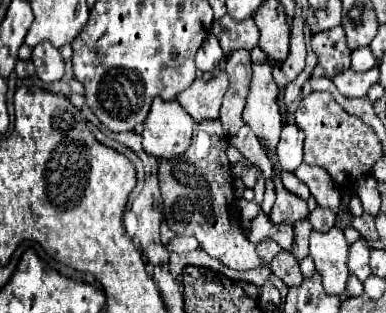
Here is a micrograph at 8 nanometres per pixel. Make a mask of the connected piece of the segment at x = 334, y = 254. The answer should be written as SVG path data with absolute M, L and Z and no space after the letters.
M333 227L327 233L311 231L309 237L311 257L315 259L317 271L323 275L323 285L329 293L343 293L349 277L345 259L349 257L349 243L345 241L343 229Z

